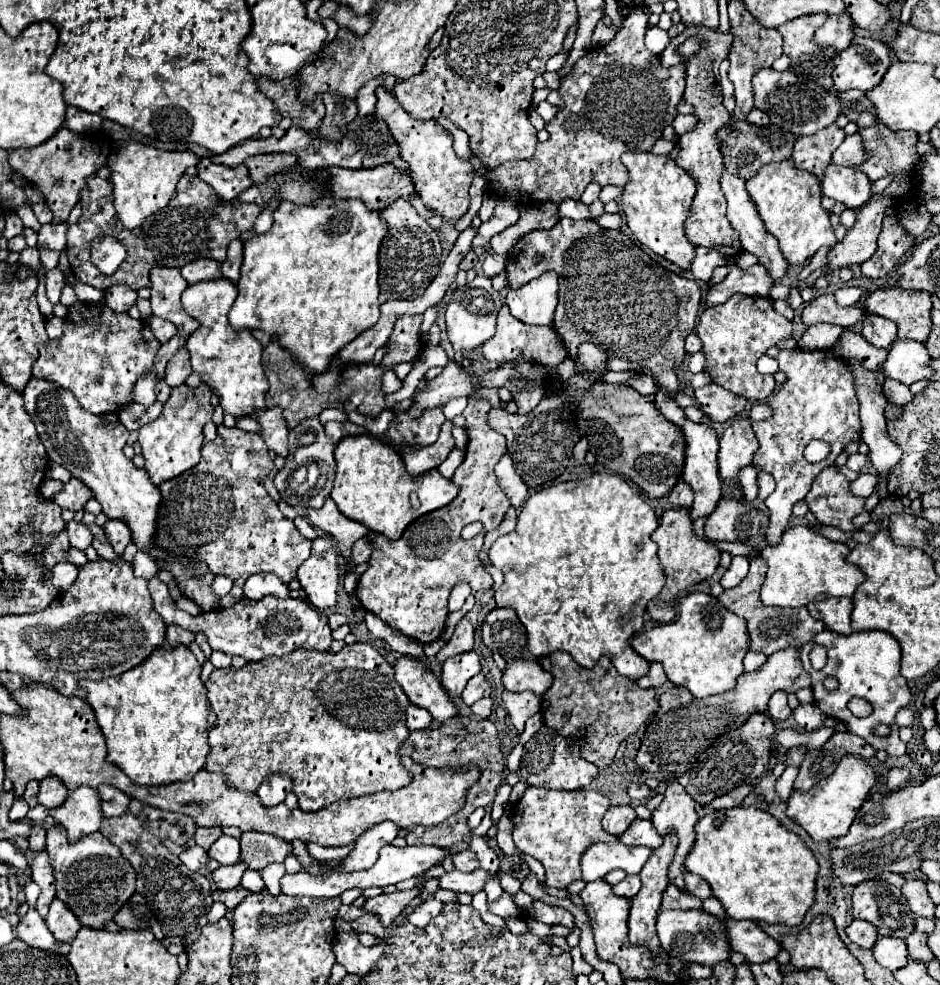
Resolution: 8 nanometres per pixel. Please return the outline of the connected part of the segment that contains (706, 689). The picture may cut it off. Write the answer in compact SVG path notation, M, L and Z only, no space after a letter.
M691 592L679 600L679 614L671 624L639 632L631 646L647 662L661 662L675 686L685 686L695 698L707 698L735 686L735 680L743 674L749 638L743 618L729 612L715 596Z

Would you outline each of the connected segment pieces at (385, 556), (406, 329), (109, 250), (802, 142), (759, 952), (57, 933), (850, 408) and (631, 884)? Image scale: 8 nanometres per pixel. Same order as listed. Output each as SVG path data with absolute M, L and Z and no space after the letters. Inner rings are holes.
M469 398L467 408L463 410L463 416L467 418L465 430L469 444L463 464L451 478L459 486L457 498L451 504L411 522L399 540L389 540L375 532L365 536L371 544L371 558L367 560L369 568L359 576L355 588L357 600L367 612L373 612L385 624L423 644L441 636L447 618L447 600L455 584L467 582L473 592L489 590L493 586L493 578L485 572L479 560L483 538L467 542L459 538L461 528L477 520L483 522L485 532L499 528L511 506L493 470L505 452L505 438L487 424L489 408L491 404L485 398Z
M401 314L395 320L393 332L385 344L385 356L383 356L383 364L401 364L401 362L411 362L417 352L421 350L421 342L419 342L419 326L421 326L421 316L409 316L409 314Z
M103 236L103 238L93 240L91 258L95 264L101 264L103 274L113 274L119 268L119 264L123 262L125 254L127 254L125 248L111 236Z
M831 124L815 132L813 136L799 136L795 140L791 160L795 162L796 168L813 172L821 178L823 168L831 162L831 154L839 146L839 142L843 142L843 138L843 128L839 128L837 124Z
M725 918L725 934L731 950L741 952L747 962L767 962L781 950L779 942L767 936L757 922L735 922Z
M55 898L51 902L45 922L57 942L71 942L81 928L79 918L75 918L75 914L67 906L63 906L63 902L59 898Z
M781 350L777 356L779 370L787 376L777 384L775 394L769 396L769 408L773 416L769 420L753 422L753 432L759 440L759 450L753 456L753 466L775 476L777 488L765 500L769 508L769 526L765 530L767 546L777 546L787 530L791 506L803 500L811 488L813 478L827 466L833 466L837 454L851 440L859 438L859 404L853 392L853 378L843 358L837 358L831 350ZM811 440L823 440L831 444L831 452L821 462L807 462L803 456L805 446Z
M625 876L619 884L613 886L613 894L619 894L619 896L627 896L627 898L633 898L635 892L639 892L641 888L641 882L637 876Z

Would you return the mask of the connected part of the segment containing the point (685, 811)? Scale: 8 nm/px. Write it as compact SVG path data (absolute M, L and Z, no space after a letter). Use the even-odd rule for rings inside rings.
M669 780L665 798L663 798L661 806L653 812L651 822L661 836L675 832L679 838L675 860L669 868L669 880L681 892L687 892L685 882L683 882L683 872L685 872L685 858L689 856L689 852L695 844L697 820L699 820L699 816L695 812L695 800L683 790L683 786L679 786L677 780Z

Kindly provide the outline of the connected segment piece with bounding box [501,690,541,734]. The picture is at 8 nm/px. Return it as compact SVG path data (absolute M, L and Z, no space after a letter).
M503 690L501 700L503 700L505 710L511 716L511 722L515 724L519 734L523 732L523 726L525 726L527 718L541 710L541 698L535 696L533 692L509 692L509 690Z

